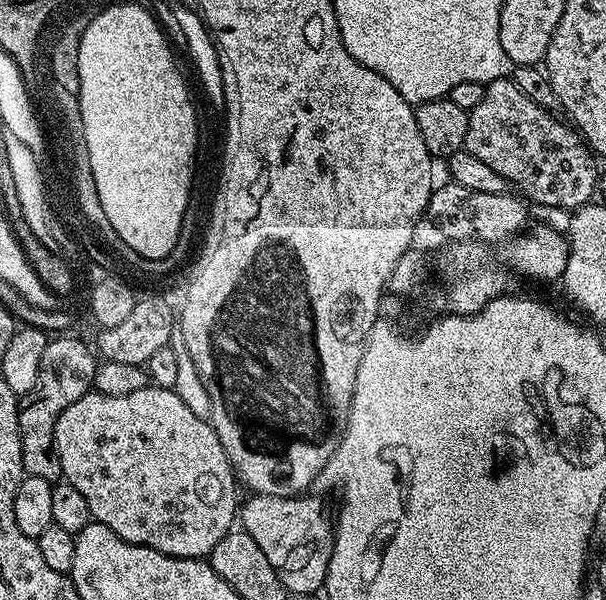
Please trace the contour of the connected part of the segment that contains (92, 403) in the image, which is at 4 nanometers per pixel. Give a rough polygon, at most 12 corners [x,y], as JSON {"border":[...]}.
{"border":[[172,388],[88,391],[55,452],[92,520],[203,559],[236,526],[217,433]]}

